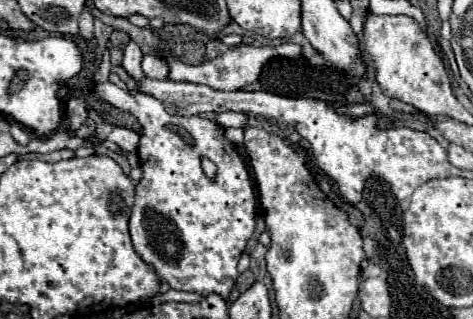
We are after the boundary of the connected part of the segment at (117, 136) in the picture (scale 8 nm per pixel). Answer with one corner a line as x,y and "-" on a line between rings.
113,127
113,131
109,133
107,137
109,141
117,143
123,151
131,151
131,153
137,153
137,145
139,145
139,135
131,129
125,129
125,127

